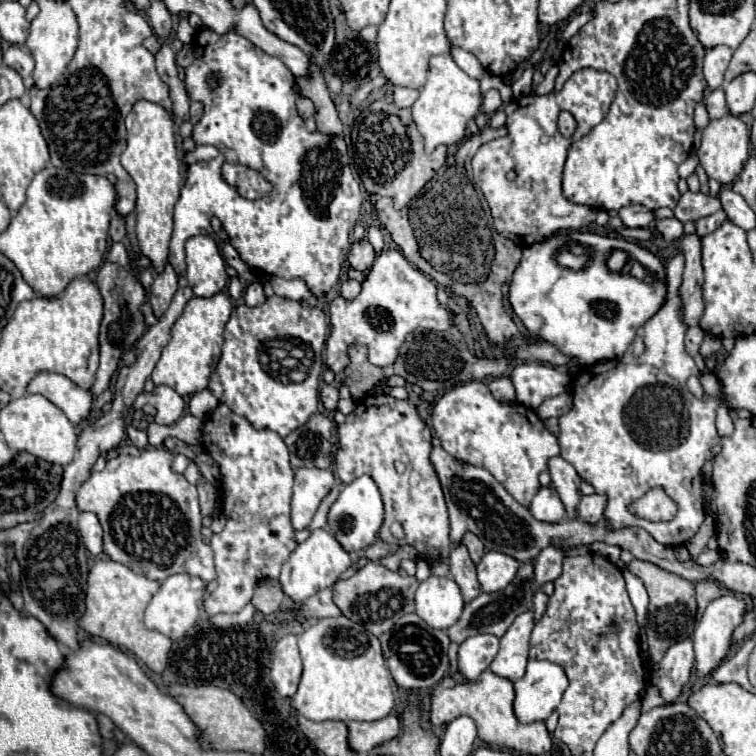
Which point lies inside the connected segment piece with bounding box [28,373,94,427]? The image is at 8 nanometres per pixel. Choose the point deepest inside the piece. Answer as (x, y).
(76, 402)

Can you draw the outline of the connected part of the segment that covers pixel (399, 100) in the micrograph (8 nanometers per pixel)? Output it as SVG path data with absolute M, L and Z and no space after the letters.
M394 87L394 103L398 107L412 107L418 99L418 89L410 87Z

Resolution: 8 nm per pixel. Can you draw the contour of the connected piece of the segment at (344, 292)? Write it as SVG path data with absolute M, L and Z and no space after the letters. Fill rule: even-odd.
M348 279L348 281L340 283L340 295L342 295L344 299L354 299L354 297L360 293L360 289L362 289L362 285L360 285L360 281L356 281L356 279Z

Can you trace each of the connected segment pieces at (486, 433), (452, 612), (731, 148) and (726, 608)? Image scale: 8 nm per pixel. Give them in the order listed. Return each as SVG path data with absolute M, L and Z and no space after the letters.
M476 381L464 383L440 397L432 411L432 427L452 457L488 469L526 507L540 489L538 475L548 469L546 461L560 453L558 439L544 427L536 411L520 403L500 403L484 383Z
M428 577L416 589L416 613L434 629L448 629L462 613L464 601L450 577Z
M728 113L722 119L714 119L702 131L702 145L698 149L698 157L700 157L700 165L704 167L710 179L716 179L722 185L732 183L742 171L744 163L748 161L748 155L750 155L750 131L738 115Z
M722 595L706 607L706 611L704 611L696 631L694 631L694 637L692 637L694 639L694 653L696 653L696 675L698 677L710 675L720 665L720 661L728 655L728 651L732 649L732 633L742 623L744 613L746 613L746 603L734 595Z

